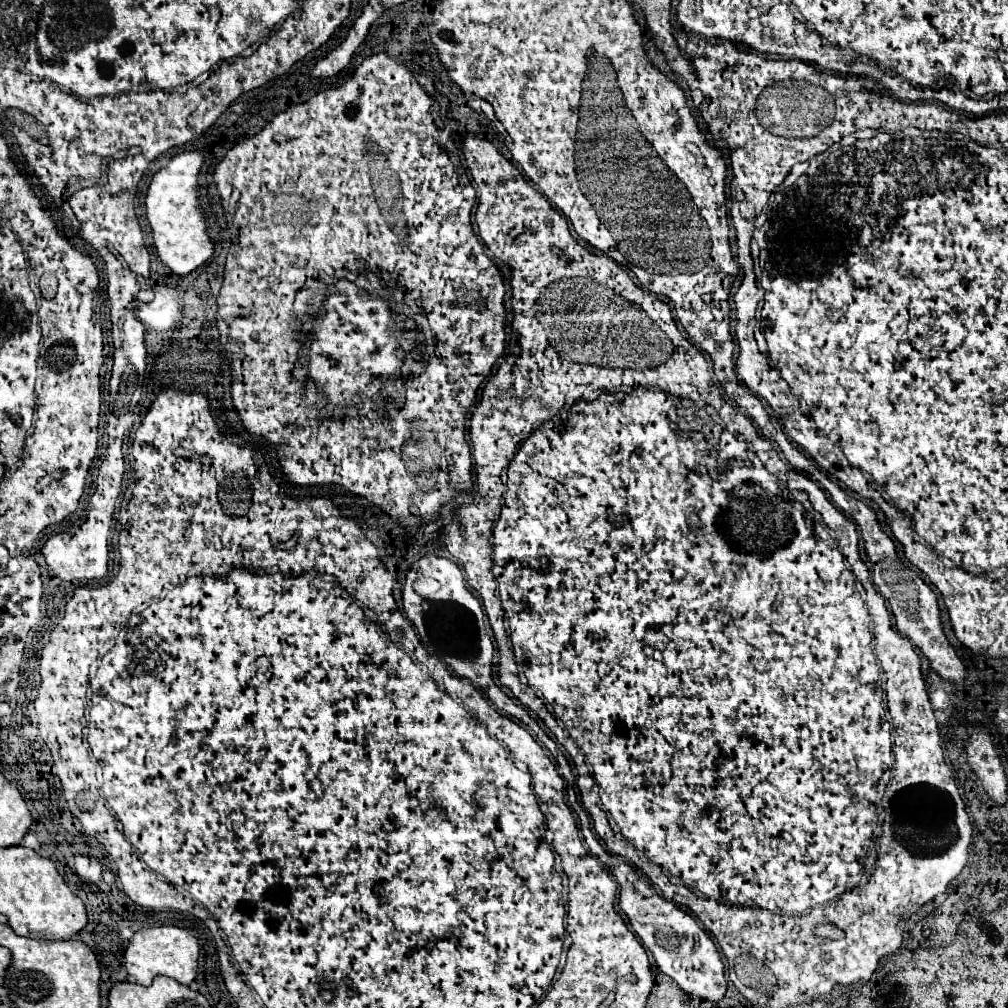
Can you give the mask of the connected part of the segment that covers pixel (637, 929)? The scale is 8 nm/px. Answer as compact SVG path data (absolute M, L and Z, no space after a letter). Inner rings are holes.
M636 879L636 887L620 887L618 905L628 917L628 923L632 931L640 937L642 945L652 951L660 971L670 975L680 985L680 989L684 989L692 999L698 997L708 1001L720 1001L724 997L726 979L720 953L714 941L692 915L684 913L674 903L660 897L656 889L642 879Z

